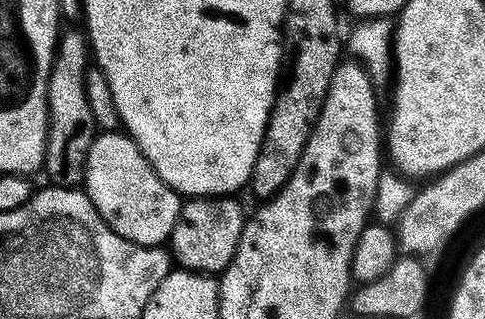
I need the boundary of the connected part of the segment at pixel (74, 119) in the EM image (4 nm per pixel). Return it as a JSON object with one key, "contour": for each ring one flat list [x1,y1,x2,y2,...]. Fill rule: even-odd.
{"contour":[[64,30,55,47,55,60,47,86,47,144,42,170,56,187,79,187,87,173,87,158,97,128,89,99,85,97,85,77,89,66,89,44,82,30]]}

